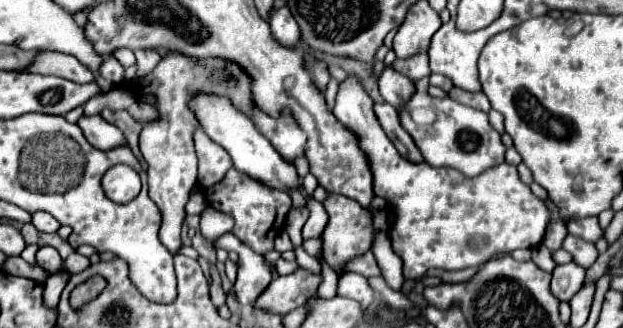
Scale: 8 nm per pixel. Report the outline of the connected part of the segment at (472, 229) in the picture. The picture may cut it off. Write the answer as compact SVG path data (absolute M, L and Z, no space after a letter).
M350 75L344 83L340 83L336 107L332 113L346 129L350 129L358 137L358 145L368 157L370 171L374 177L374 195L386 199L388 209L392 213L388 235L390 235L394 253L398 253L404 261L406 279L420 279L430 267L444 269L444 271L476 267L490 261L498 253L512 253L514 249L534 249L542 243L552 211L542 199L538 199L530 191L528 185L520 181L520 175L514 165L502 163L498 167L484 171L474 179L466 179L454 169L446 169L446 167L436 169L436 167L430 167L426 161L412 163L396 151L392 141L384 133L382 125L376 121L372 107L374 107L372 99L360 87L356 77Z

